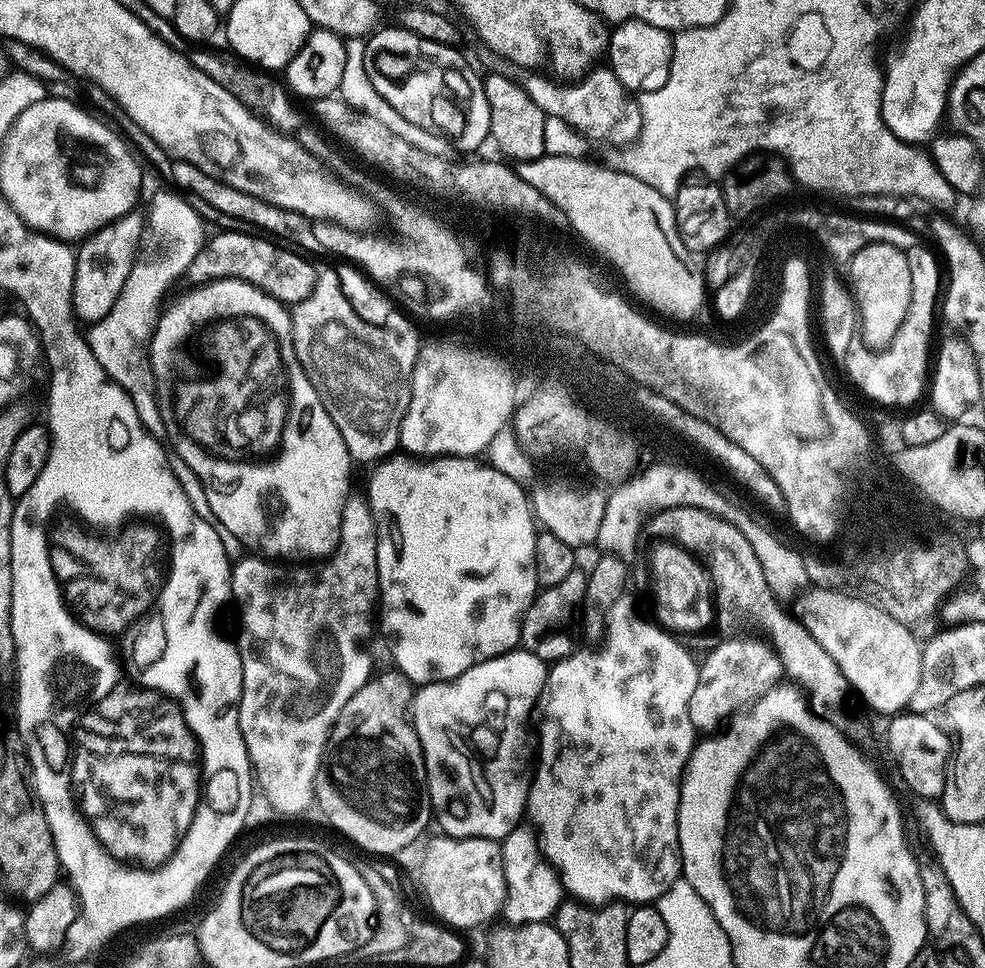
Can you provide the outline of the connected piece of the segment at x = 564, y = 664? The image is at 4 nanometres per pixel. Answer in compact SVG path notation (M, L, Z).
M625 594L618 598L618 602L614 602L612 609L608 611L606 627L602 637L604 645L601 648L580 648L577 652L569 651L567 654L560 657L548 669L548 677L544 682L544 689L540 692L538 701L538 720L540 716L540 748L538 744L538 759L534 764L534 775L531 777L528 785L528 807L526 809L527 819L532 819L531 827L533 829L540 828L538 831L538 848L542 853L543 859L547 861L551 867L558 870L558 875L567 891L572 892L577 901L583 902L588 906L603 906L609 902L627 902L632 906L648 906L659 900L662 894L666 894L666 890L670 890L670 886L675 880L681 879L682 869L680 866L680 843L678 842L678 806L680 805L680 782L684 778L684 769L688 766L688 759L692 757L692 751L695 750L698 743L698 731L694 723L690 722L689 703L690 694L694 694L694 686L698 686L698 678L700 677L700 666L697 657L692 657L688 653L688 648L684 644L679 644L677 637L671 631L667 631L660 624L653 622L651 619L643 620L640 617L638 609L632 605L631 595Z

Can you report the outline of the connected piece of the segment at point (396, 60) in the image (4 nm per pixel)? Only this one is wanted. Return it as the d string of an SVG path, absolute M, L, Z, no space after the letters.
M382 28L373 31L364 46L366 74L374 90L378 90L378 94L382 94L382 98L386 98L386 102L390 102L390 106L394 106L394 110L406 118L406 122L414 122L414 126L422 126L422 130L430 134L444 136L455 146L457 153L475 153L480 150L490 133L490 106L486 106L483 83L468 76L467 58L462 53L455 52L455 47L430 42L405 28Z

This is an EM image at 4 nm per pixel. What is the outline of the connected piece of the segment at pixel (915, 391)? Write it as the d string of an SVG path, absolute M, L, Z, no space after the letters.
M928 272L928 280L924 280L924 276L916 276L916 296L910 294L910 310L906 310L906 318L902 318L898 334L894 334L885 348L877 350L853 346L848 350L849 378L860 387L862 395L869 396L876 404L908 410L923 392L925 395L926 381L930 376L930 349L933 347L932 323L936 316L938 320L938 301L942 296L942 280L932 280L932 276L942 276L942 272Z

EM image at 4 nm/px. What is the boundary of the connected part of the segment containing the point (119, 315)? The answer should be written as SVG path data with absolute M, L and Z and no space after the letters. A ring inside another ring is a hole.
M171 191L153 194L146 211L146 247L136 257L130 278L126 278L126 286L122 286L122 294L118 294L114 306L110 306L110 312L95 321L89 327L92 329L86 332L90 350L94 350L110 379L126 390L136 407L138 418L149 430L161 427L156 390L152 387L152 367L148 365L147 354L152 329L162 308L160 299L171 290L172 283L179 276L187 273L190 262L194 262L206 239L199 214L187 204L189 201L179 191Z

